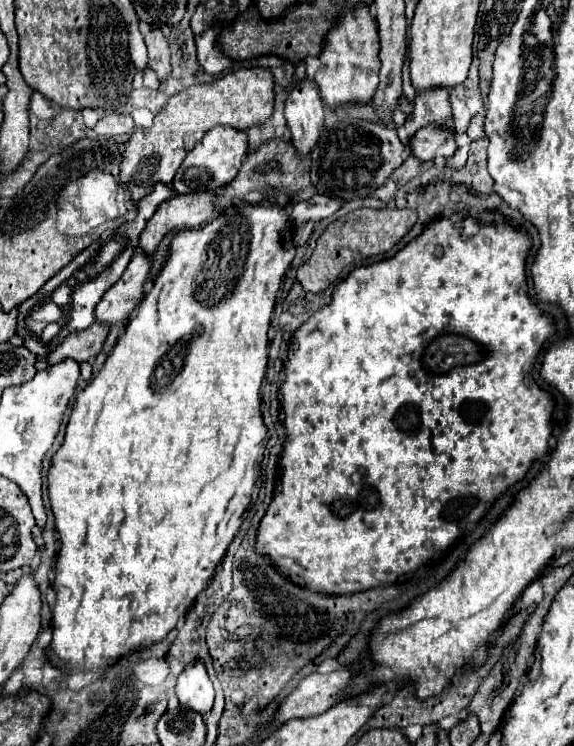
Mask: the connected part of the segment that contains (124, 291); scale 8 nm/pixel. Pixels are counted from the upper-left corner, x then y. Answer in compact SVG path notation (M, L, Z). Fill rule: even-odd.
M136 252L130 260L130 266L126 268L126 274L102 296L102 302L96 306L96 322L102 324L116 324L118 320L126 320L130 312L138 306L142 300L142 286L148 276L152 258L146 254Z

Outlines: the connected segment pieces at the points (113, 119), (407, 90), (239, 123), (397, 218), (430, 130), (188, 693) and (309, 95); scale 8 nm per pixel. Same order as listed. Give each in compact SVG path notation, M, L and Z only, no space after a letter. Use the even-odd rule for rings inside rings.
M110 114L110 116L102 118L94 126L94 132L100 134L100 136L104 136L104 138L130 134L132 130L134 130L134 122L132 122L132 116L128 116L128 114Z
M408 56L405 57L403 69L402 69L402 93L412 104L415 102L415 88L413 87L411 80L410 80L410 72L409 72L409 58Z
M250 68L250 70L238 70L238 72L230 72L222 78L218 78L212 84L206 86L190 86L182 92L178 92L176 96L172 96L166 106L162 108L162 112L156 114L154 118L154 126L150 130L138 130L130 136L130 140L124 144L124 152L122 152L122 162L120 162L120 182L128 188L128 192L132 194L132 202L140 202L144 198L144 194L150 194L150 190L154 190L154 186L158 182L166 184L172 188L172 180L176 170L180 168L180 164L184 162L186 154L194 148L194 144L212 128L212 126L232 126L236 130L246 130L248 126L254 124L262 124L272 116L272 106L274 106L274 80L270 70L266 68Z
M362 208L362 210L350 212L346 216L340 216L338 220L328 224L324 234L318 238L316 250L310 256L310 260L298 268L298 282L302 284L302 288L306 292L326 290L346 266L356 264L356 262L366 260L376 254L384 254L392 246L396 246L402 240L402 236L406 236L410 232L410 228L416 224L416 218L418 216L414 210L398 210L398 208L396 210Z
M426 126L414 134L414 138L410 140L410 150L420 160L450 158L458 150L454 136L454 128L438 130L438 126Z
M200 662L194 664L192 668L186 668L178 676L176 694L178 694L180 706L186 706L186 710L194 710L202 716L206 716L212 710L214 688Z
M304 78L290 92L284 116L292 130L292 144L298 154L308 154L318 142L318 132L324 124L324 102L312 78Z

